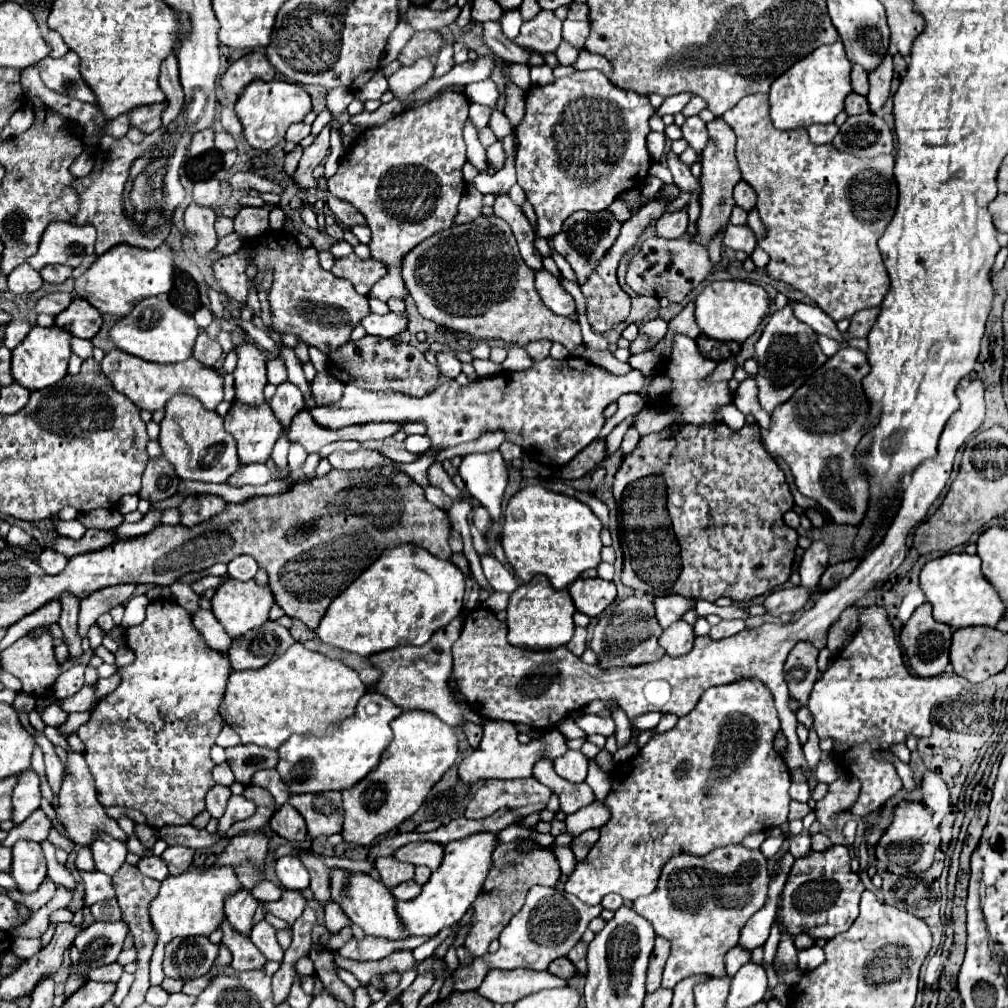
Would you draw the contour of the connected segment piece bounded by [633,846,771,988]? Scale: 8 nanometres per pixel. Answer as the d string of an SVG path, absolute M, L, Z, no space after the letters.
M745 846L715 848L705 856L679 854L665 864L655 892L633 902L635 912L653 924L655 934L671 942L671 954L663 972L663 988L673 988L679 980L691 974L709 974L715 978L725 976L725 954L737 944L745 922L765 904L769 880L767 858L761 850L749 850Z

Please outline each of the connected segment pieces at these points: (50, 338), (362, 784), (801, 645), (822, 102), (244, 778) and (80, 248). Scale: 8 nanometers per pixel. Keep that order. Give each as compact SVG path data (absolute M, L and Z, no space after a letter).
M33 326L25 340L13 350L13 378L17 384L25 386L27 390L41 390L47 386L57 384L67 374L67 362L71 356L71 336L63 328L41 328Z
M407 710L391 722L391 728L395 738L383 752L379 764L355 786L343 790L343 808L347 814L341 834L347 842L369 846L377 836L397 828L419 810L429 790L457 760L459 740L455 728L439 720L433 712Z
M797 642L783 664L789 698L793 702L799 702L799 706L807 706L817 674L817 648L813 648L813 644L809 642Z
M839 40L813 50L809 56L793 64L789 72L783 72L777 80L773 80L773 88L769 90L769 116L773 126L777 130L795 130L809 128L813 124L831 124L843 110L845 96L853 92L849 72L851 62L847 60Z
M231 746L225 750L227 752L227 764L231 766L235 780L249 786L251 784L251 776L257 770L263 768L275 768L279 754L277 750L269 750L269 748L261 748L261 746Z
M57 222L45 228L45 236L41 238L39 250L27 262L41 270L47 264L67 264L77 268L85 256L93 254L95 248L95 228L93 224L73 224L73 222Z

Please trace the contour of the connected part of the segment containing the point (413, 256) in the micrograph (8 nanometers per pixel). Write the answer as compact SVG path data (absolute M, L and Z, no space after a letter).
M479 216L473 222L437 232L429 240L417 244L417 248L403 258L403 280L423 318L433 320L437 326L469 334L477 342L503 342L507 348L507 360L503 362L505 370L517 372L533 366L533 360L525 350L533 340L547 338L551 342L561 342L569 352L583 342L581 328L575 320L557 316L543 304L533 284L533 270L529 270L525 260L521 260L517 240L513 240L509 224L497 216Z

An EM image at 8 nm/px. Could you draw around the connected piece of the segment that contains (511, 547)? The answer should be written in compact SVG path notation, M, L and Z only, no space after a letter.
M537 484L511 496L505 510L501 546L521 582L529 582L535 574L545 574L553 588L563 590L577 580L581 572L599 566L603 548L601 528L603 524L585 502Z

